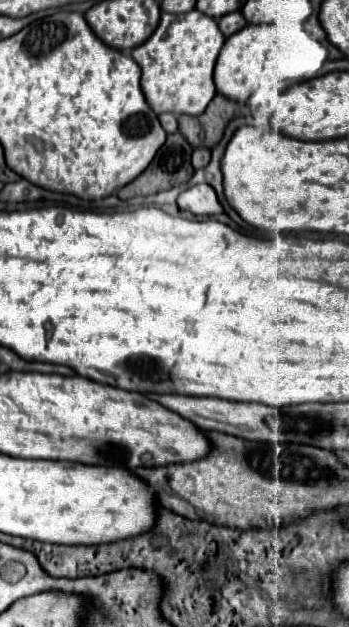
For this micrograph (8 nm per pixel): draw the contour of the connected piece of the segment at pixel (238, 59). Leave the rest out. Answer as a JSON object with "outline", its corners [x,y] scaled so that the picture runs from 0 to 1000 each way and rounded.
{"outline":[[[742,38],[702,41],[679,54],[645,64],[633,86],[616,105],[616,137],[622,147],[668,163],[702,166],[713,153],[759,131],[811,131],[811,134],[857,134],[908,121],[920,105],[937,96],[943,67],[897,61],[868,45],[822,51],[788,38]]]}

